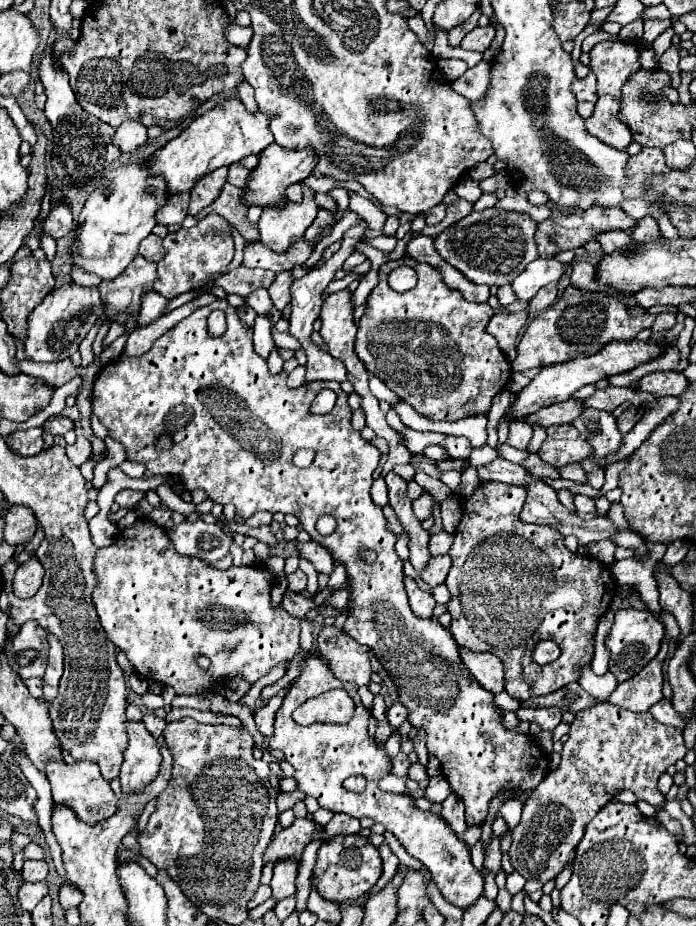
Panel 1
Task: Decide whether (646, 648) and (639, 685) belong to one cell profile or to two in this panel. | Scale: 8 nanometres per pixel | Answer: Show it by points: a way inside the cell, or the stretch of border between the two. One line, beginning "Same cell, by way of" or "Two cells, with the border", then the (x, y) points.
Two cells, with the border (620, 682), (627, 681), (627, 679), (640, 673), (657, 656), (664, 638), (667, 637)

